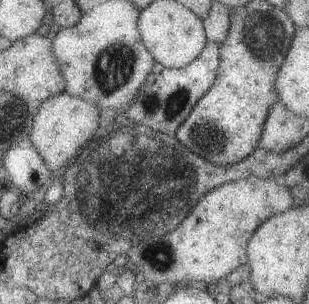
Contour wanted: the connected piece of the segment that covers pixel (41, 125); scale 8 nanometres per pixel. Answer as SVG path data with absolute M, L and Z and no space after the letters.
M66 92L52 95L37 108L28 142L40 153L46 166L54 171L68 164L68 160L74 158L74 154L78 152L78 148L99 130L99 110L95 104L77 96L70 96Z

